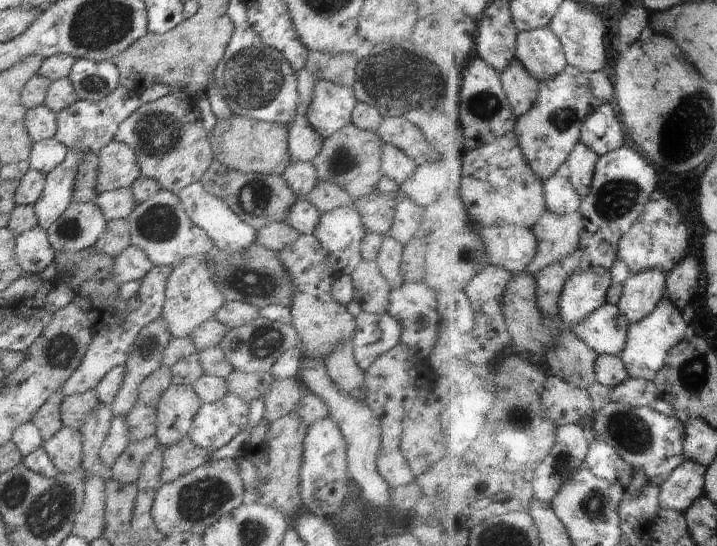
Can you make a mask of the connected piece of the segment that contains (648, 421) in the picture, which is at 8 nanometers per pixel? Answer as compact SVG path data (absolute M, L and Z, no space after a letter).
M608 404L596 410L596 436L620 450L620 456L632 466L644 466L650 481L665 483L680 464L686 463L686 426L677 417L670 417L653 407L634 407L626 404Z

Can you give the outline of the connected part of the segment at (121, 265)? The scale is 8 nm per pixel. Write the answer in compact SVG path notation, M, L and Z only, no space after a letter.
M133 245L127 247L114 260L113 276L118 284L141 281L154 268L146 254Z

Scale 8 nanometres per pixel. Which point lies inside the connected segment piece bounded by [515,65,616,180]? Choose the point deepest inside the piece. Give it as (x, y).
(549, 133)

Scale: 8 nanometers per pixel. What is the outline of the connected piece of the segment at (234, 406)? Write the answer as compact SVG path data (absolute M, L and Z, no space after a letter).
M227 393L219 402L203 404L187 436L199 448L218 451L246 427L248 418L249 404Z

